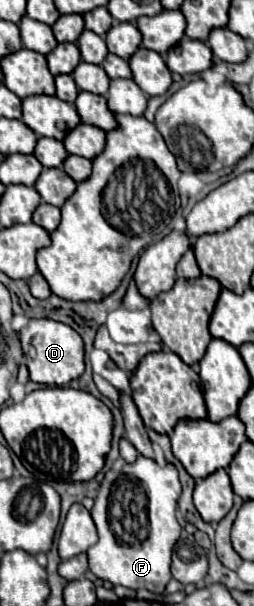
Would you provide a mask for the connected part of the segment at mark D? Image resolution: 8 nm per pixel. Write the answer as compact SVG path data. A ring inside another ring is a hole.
M29 319L29 325L21 329L19 337L31 381L49 387L63 387L83 373L83 341L69 325L53 319Z

